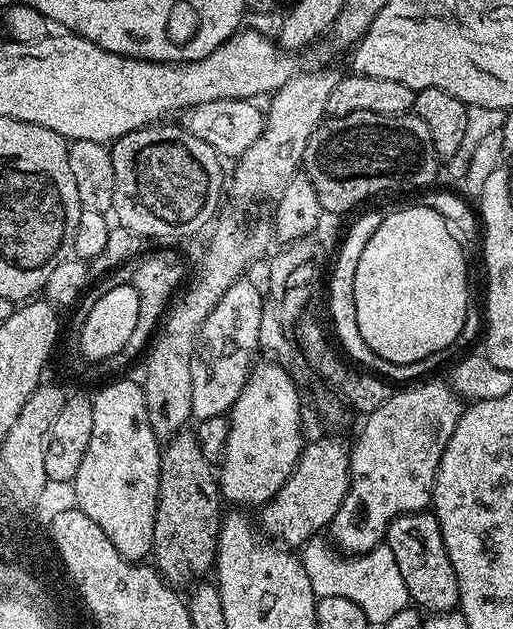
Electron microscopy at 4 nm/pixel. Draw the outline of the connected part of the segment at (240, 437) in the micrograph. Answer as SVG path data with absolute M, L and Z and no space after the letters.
M262 361L251 370L246 378L240 397L230 406L228 422L230 428L226 434L226 444L222 450L220 466L216 471L218 489L221 498L227 504L242 509L261 509L270 499L276 497L281 486L288 481L304 448L302 441L302 399L298 396L298 387L294 384L291 372L272 362Z

